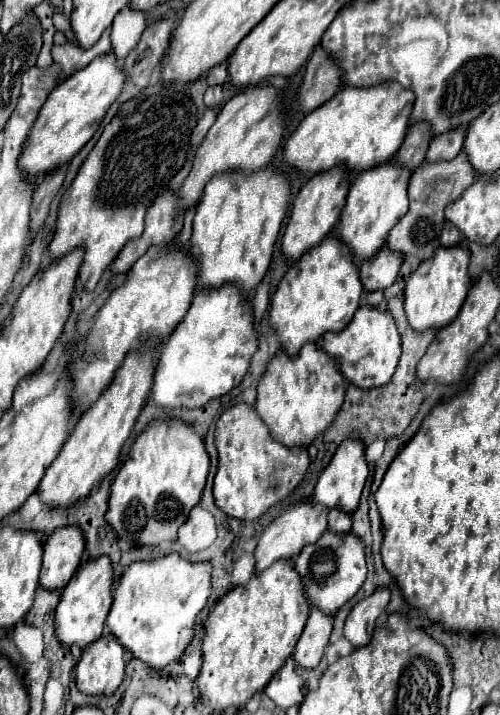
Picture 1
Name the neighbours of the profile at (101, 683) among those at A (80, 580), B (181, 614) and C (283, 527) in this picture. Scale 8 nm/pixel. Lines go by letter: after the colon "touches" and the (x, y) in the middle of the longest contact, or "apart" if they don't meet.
A: touches (94, 640)
B: touches (117, 639)
C: apart

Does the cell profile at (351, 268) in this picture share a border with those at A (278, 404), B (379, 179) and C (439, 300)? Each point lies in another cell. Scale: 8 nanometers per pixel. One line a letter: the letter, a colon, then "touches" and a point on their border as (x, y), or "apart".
A: touches (298, 350)
B: touches (347, 246)
C: apart

